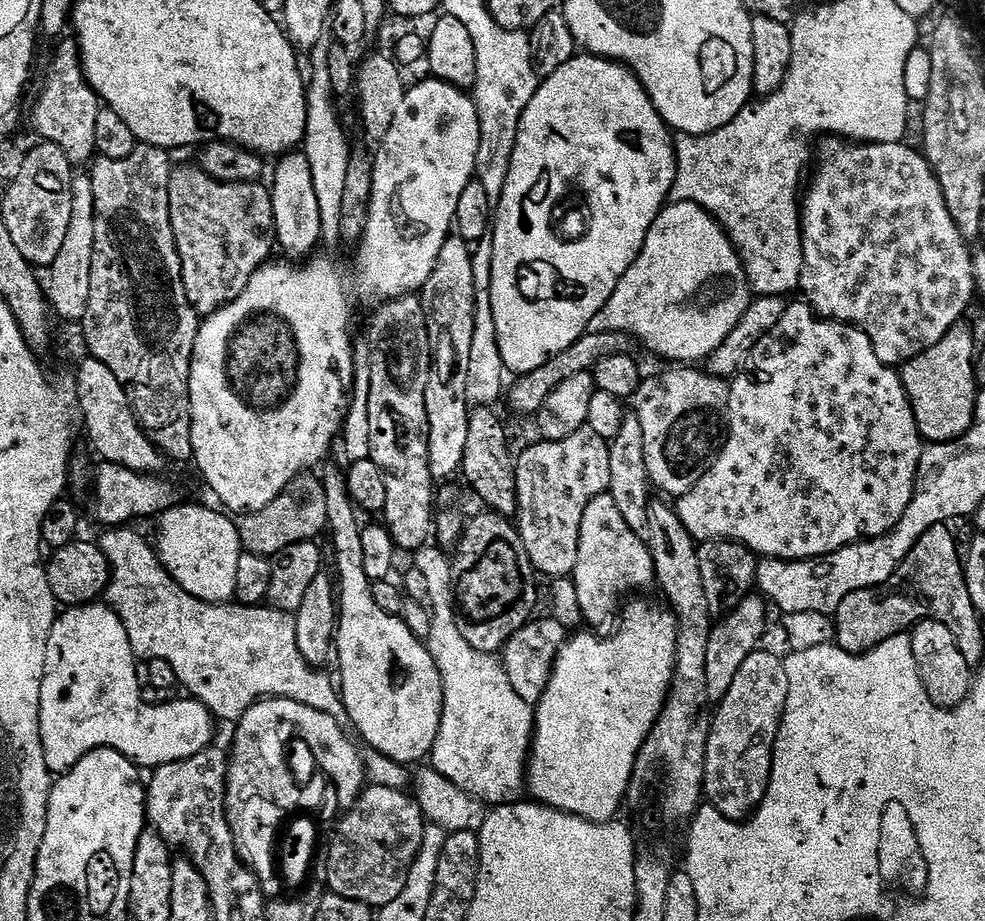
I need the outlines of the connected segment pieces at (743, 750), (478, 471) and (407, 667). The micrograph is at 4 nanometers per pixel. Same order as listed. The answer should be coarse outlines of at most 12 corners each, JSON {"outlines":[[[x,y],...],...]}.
{"outlines":[[[742,662],[712,716],[704,794],[748,819],[770,782],[790,682]],[[497,409],[468,414],[462,476],[485,509],[516,515],[516,466]],[[323,465],[338,691],[367,747],[429,755],[444,687],[374,602],[345,473]]]}

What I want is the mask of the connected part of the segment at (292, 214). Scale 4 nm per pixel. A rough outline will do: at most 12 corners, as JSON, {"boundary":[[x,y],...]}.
{"boundary":[[303,151],[272,172],[279,251],[300,262],[317,251],[322,214]]}

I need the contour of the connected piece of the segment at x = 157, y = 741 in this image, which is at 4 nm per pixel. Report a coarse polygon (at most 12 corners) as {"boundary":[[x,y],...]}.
{"boundary":[[65,607],[46,642],[49,772],[141,769],[213,743],[201,700],[147,704],[122,618]]}

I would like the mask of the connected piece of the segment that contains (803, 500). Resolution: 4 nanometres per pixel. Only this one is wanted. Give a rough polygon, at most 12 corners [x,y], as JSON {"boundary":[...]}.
{"boundary":[[789,303],[730,384],[697,542],[887,536],[922,437],[900,373]]}

